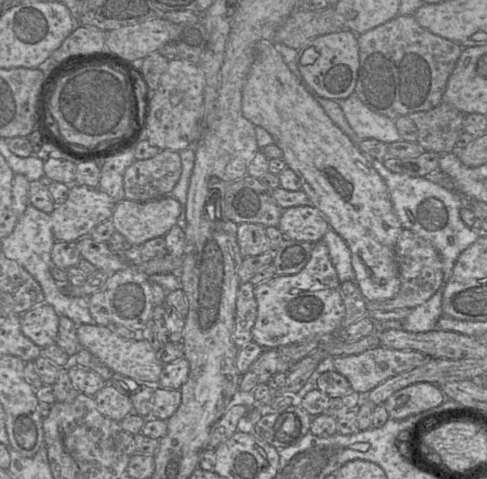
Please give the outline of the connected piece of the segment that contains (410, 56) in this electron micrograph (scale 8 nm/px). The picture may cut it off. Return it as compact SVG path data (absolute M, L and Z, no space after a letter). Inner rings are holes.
M397 15L358 35L358 46L355 94L369 109L392 120L438 106L463 50L459 44L422 28L413 15Z

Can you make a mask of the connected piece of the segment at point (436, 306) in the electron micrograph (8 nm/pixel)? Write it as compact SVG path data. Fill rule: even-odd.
M449 274L448 279L447 279L447 281L444 283L444 285L443 285L443 286L440 286L439 289L436 291L436 293L435 293L430 299L428 299L425 303L423 303L423 304L421 304L421 305L419 305L419 306L417 306L417 307L415 307L415 308L397 309L397 310L393 310L393 311L373 310L373 311L368 311L367 316L368 316L372 321L389 321L389 320L398 320L398 321L401 322L401 325L402 325L402 329L403 329L403 330L408 331L408 332L412 332L412 333L421 333L421 332L429 332L429 331L432 331L432 330L436 329L437 322L438 322L439 318L443 315L443 312L442 312L442 295L443 295L444 289L445 289L445 287L446 287L446 284L447 284L448 280L450 279L450 277L451 277L451 275Z

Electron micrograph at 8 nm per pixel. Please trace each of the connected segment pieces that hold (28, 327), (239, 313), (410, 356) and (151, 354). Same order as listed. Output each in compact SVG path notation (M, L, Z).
M43 302L21 315L21 331L39 348L56 344L59 318L55 309Z
M246 282L240 285L236 299L233 341L239 349L253 341L252 328L256 318L257 302L254 296L254 285L251 282Z
M383 346L360 354L333 359L335 371L349 382L352 391L366 396L385 380L423 365L428 356L417 351L402 351Z
M79 325L77 327L77 338L81 348L87 349L98 357L112 372L118 373L150 385L158 385L164 363L146 340L127 340L117 335L108 326Z

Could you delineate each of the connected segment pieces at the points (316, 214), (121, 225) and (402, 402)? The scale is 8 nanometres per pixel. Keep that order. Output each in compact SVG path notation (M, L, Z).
M304 205L284 209L277 228L285 239L315 244L322 240L330 226L318 209Z
M170 195L148 202L136 202L124 198L116 202L110 219L115 231L122 234L127 242L142 245L150 239L164 237L176 225L180 213L180 203Z
M419 382L396 391L383 404L390 418L402 420L437 407L446 399L438 385Z

